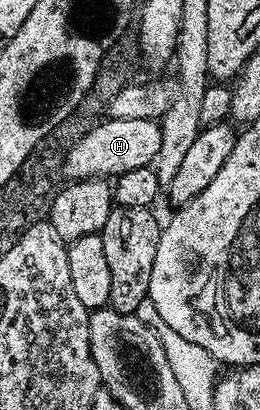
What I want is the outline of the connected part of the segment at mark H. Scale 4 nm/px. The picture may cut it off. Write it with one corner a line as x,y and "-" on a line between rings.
145,118
104,119
89,130
69,150
63,159
62,175
68,181
92,178
114,178
129,170
152,167
161,150
161,130
158,120

